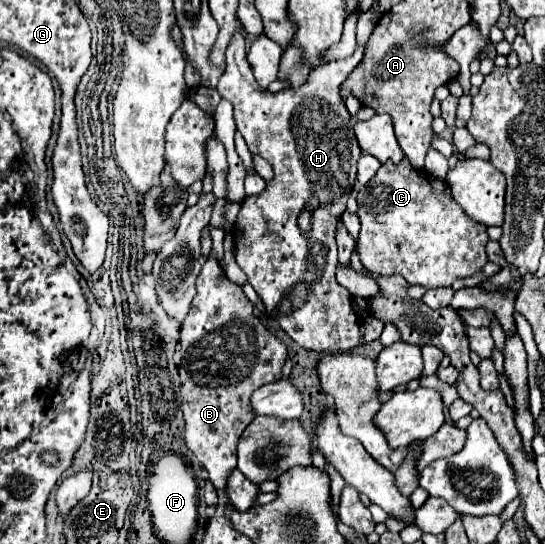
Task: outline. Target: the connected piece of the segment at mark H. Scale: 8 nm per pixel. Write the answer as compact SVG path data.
M236 34L226 50L226 70L216 86L220 96L232 102L236 130L244 136L250 152L260 154L274 168L274 178L266 182L264 192L246 196L240 206L234 226L236 262L264 302L268 316L274 318L298 346L314 352L350 352L358 346L362 336L362 324L352 306L354 296L336 280L336 228L346 212L346 202L356 182L356 162L362 156L340 86L358 66L362 56L364 48L358 46L350 58L334 60L328 66L312 70L302 86L272 94L266 88L260 88L252 78L252 68L248 66L244 50L244 36Z

